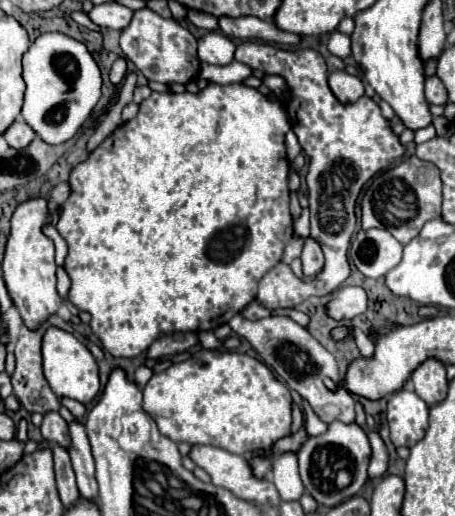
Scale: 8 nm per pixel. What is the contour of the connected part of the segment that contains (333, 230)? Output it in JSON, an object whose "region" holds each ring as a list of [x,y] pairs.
{"region":[[[244,41],[236,47],[234,59],[252,69],[262,69],[268,75],[282,75],[288,81],[292,99],[284,101],[284,109],[292,121],[292,129],[300,141],[300,147],[310,157],[306,177],[312,227],[310,235],[320,245],[324,245],[326,257],[324,269],[312,279],[312,289],[318,297],[328,295],[350,275],[348,247],[356,229],[354,207],[362,185],[382,167],[388,167],[394,159],[402,157],[404,147],[372,99],[360,97],[354,105],[342,105],[334,97],[326,83],[326,63],[318,51],[288,51],[276,49],[268,43]]]}

